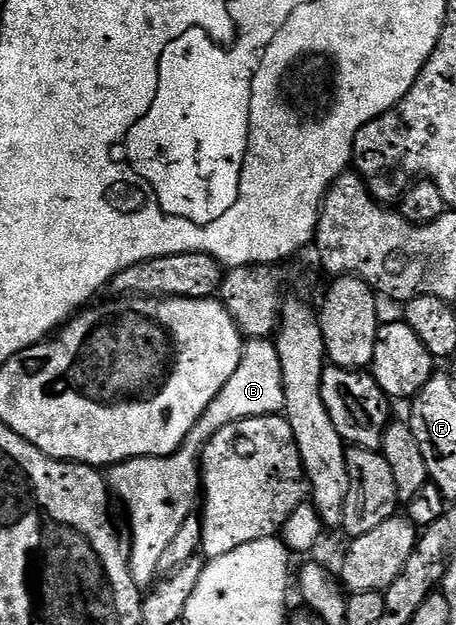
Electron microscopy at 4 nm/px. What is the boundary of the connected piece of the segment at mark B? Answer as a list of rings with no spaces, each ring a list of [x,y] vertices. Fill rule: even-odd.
[[[266,338],[249,339],[244,346],[242,358],[238,369],[226,386],[219,391],[219,394],[210,406],[202,414],[202,418],[191,427],[190,433],[186,434],[183,445],[177,452],[172,452],[168,456],[136,456],[132,460],[124,460],[120,464],[113,464],[107,469],[106,479],[111,491],[120,495],[120,500],[132,511],[132,540],[130,536],[130,555],[132,557],[132,577],[141,590],[148,590],[157,583],[158,573],[156,567],[158,562],[162,562],[162,553],[166,546],[170,546],[174,534],[178,534],[178,529],[182,527],[182,522],[186,522],[188,516],[193,515],[192,503],[197,503],[198,489],[202,484],[200,474],[199,458],[203,448],[208,444],[211,437],[229,425],[230,422],[242,421],[250,417],[262,417],[277,415],[284,409],[285,388],[282,378],[281,359],[278,358],[276,345]]]

